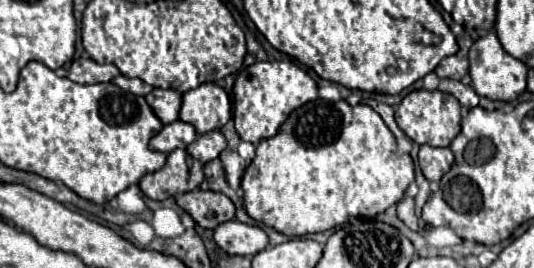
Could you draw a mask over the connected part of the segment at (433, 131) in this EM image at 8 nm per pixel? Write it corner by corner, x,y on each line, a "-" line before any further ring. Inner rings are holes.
417,89
417,91
411,91
403,97
403,101
397,105
395,109
395,121
397,125
403,129
403,133
423,145
433,145
433,147
449,147
449,143
459,135
461,127
459,127
459,121
461,121
461,105
457,103
457,99
453,99
453,95
449,93
443,93
443,91
425,91
425,89

